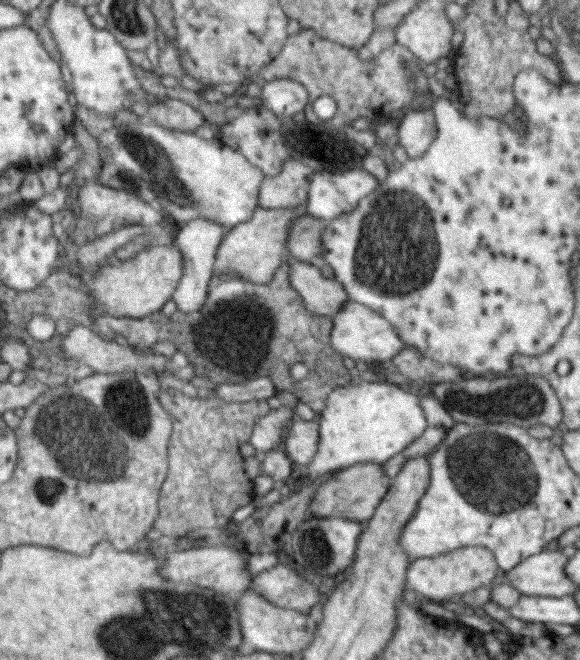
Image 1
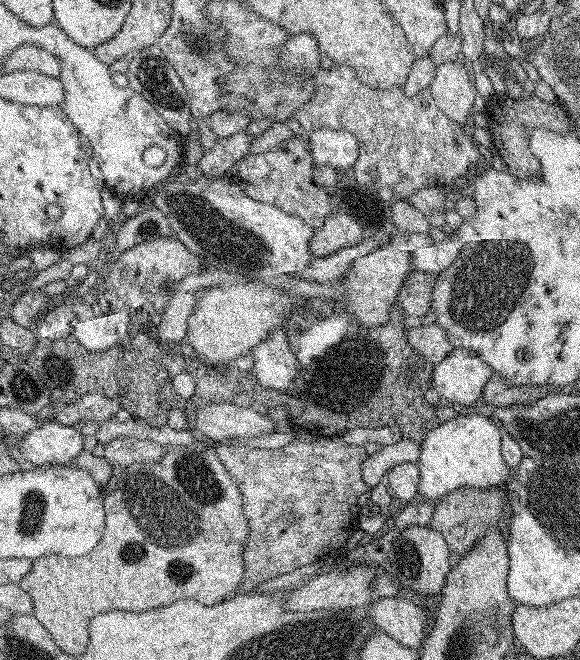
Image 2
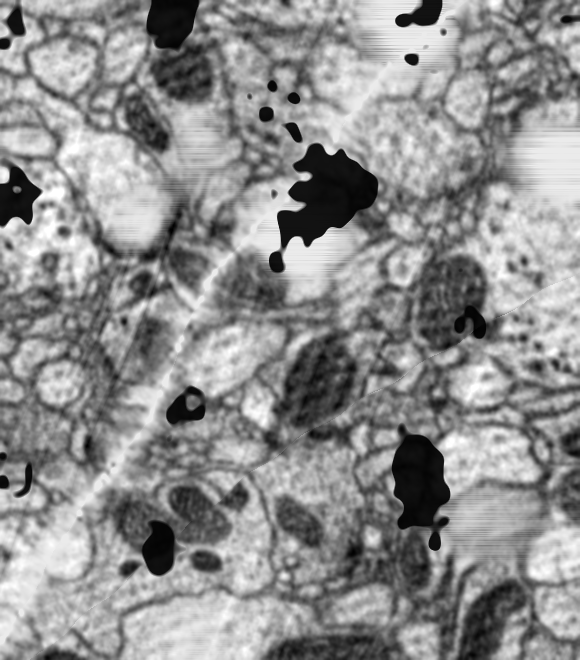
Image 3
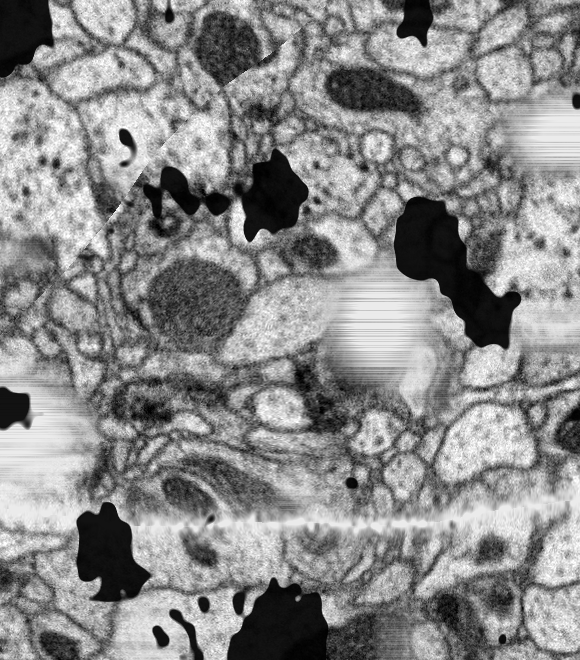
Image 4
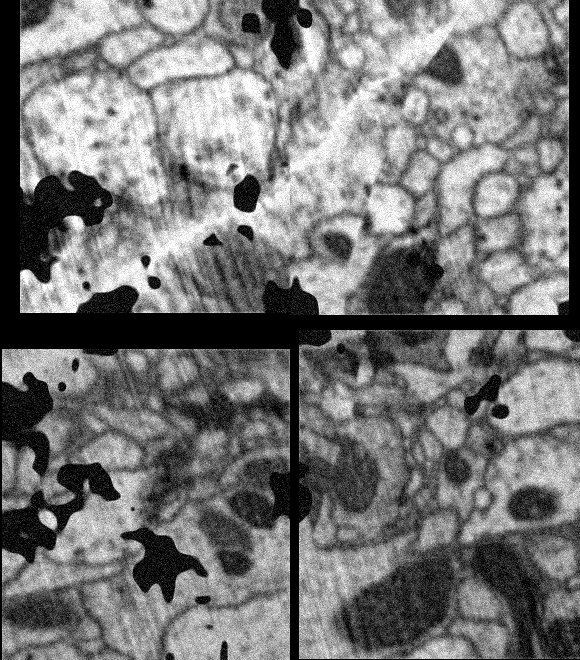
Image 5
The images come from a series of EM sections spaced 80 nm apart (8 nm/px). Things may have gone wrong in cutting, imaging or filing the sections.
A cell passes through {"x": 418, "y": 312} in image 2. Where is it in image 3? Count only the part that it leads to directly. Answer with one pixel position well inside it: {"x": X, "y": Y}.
{"x": 391, "y": 310}

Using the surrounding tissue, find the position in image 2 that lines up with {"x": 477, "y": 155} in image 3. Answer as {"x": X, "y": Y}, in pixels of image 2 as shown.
{"x": 473, "y": 152}

